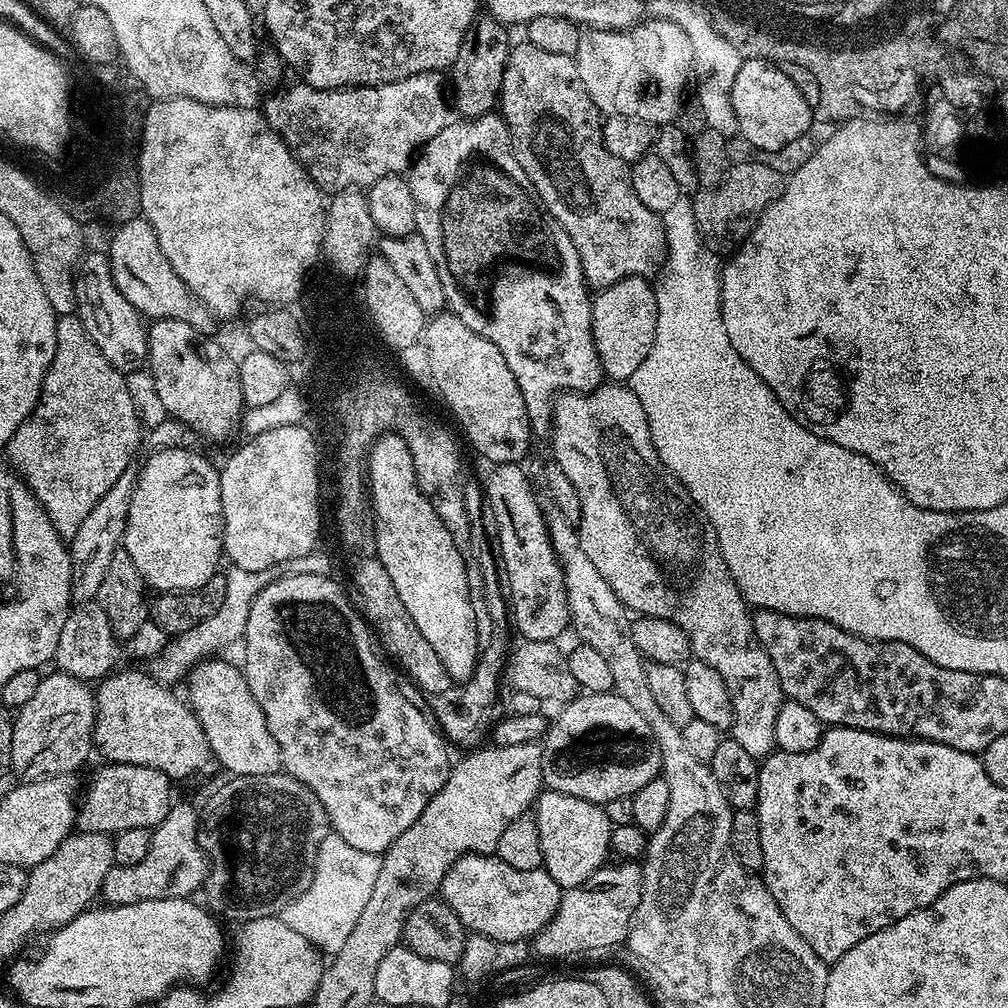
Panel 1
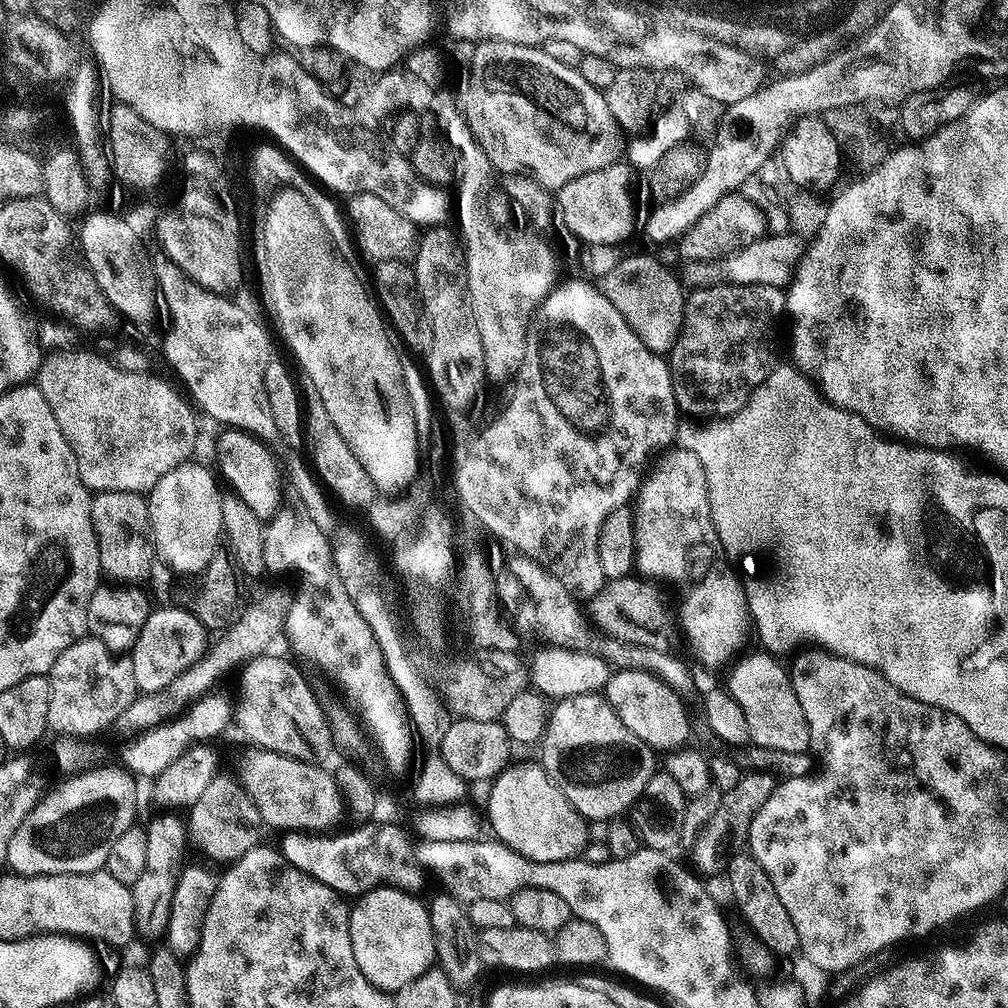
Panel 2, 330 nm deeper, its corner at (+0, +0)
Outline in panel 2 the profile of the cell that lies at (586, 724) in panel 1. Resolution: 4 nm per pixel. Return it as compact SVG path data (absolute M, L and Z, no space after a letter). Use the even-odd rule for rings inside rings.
M587 692L555 701L538 745L538 763L585 821L623 817L658 768L657 753L618 718L603 695Z

